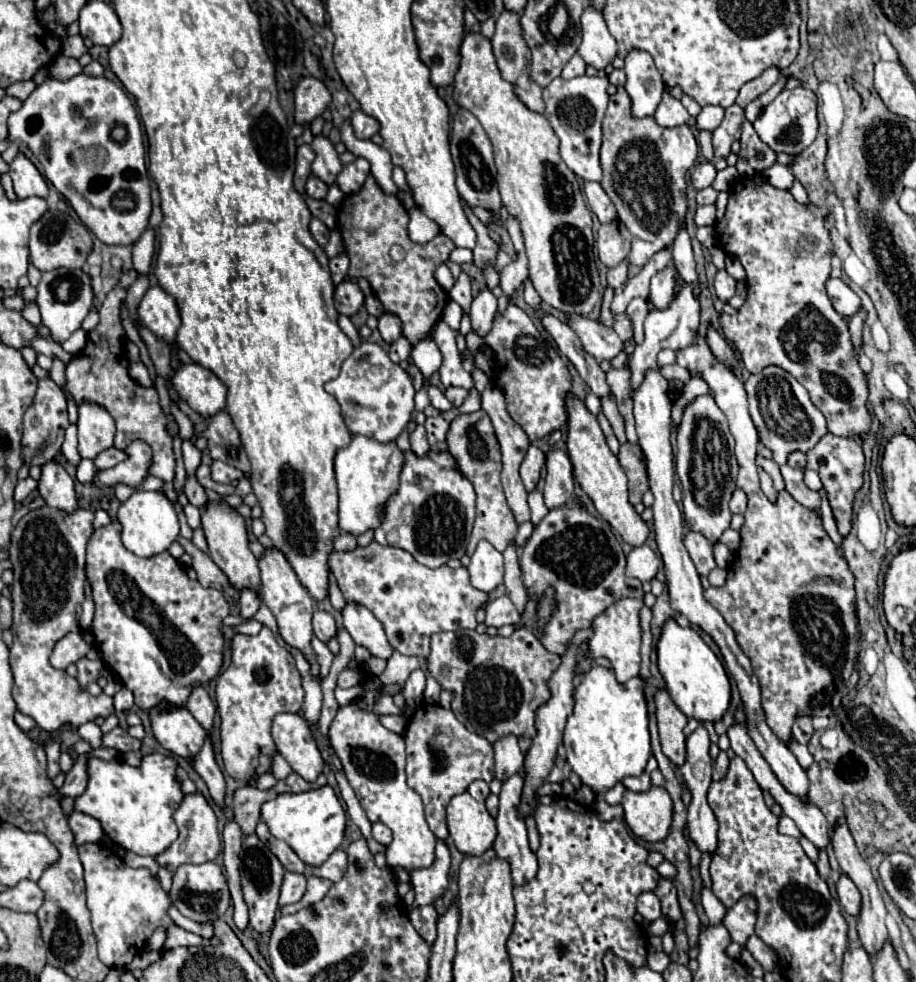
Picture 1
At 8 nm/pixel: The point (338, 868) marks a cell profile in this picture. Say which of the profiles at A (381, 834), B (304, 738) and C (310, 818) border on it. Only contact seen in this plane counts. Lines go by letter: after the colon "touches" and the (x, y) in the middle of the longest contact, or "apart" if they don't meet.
A: apart
B: apart
C: touches (324, 861)

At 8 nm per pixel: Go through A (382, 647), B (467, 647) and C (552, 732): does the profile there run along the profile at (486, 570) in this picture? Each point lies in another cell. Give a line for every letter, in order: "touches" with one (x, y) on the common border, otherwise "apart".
A: apart
B: apart
C: apart

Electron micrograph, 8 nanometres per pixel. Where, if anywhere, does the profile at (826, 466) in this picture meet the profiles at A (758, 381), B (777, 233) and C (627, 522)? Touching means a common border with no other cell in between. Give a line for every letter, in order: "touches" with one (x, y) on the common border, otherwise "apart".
A: touches (816, 443)
B: touches (839, 435)
C: apart

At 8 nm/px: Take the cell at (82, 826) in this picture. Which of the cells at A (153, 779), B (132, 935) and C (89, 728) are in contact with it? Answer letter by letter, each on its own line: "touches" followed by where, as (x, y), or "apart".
A: touches (91, 817)
B: touches (89, 842)
C: apart

